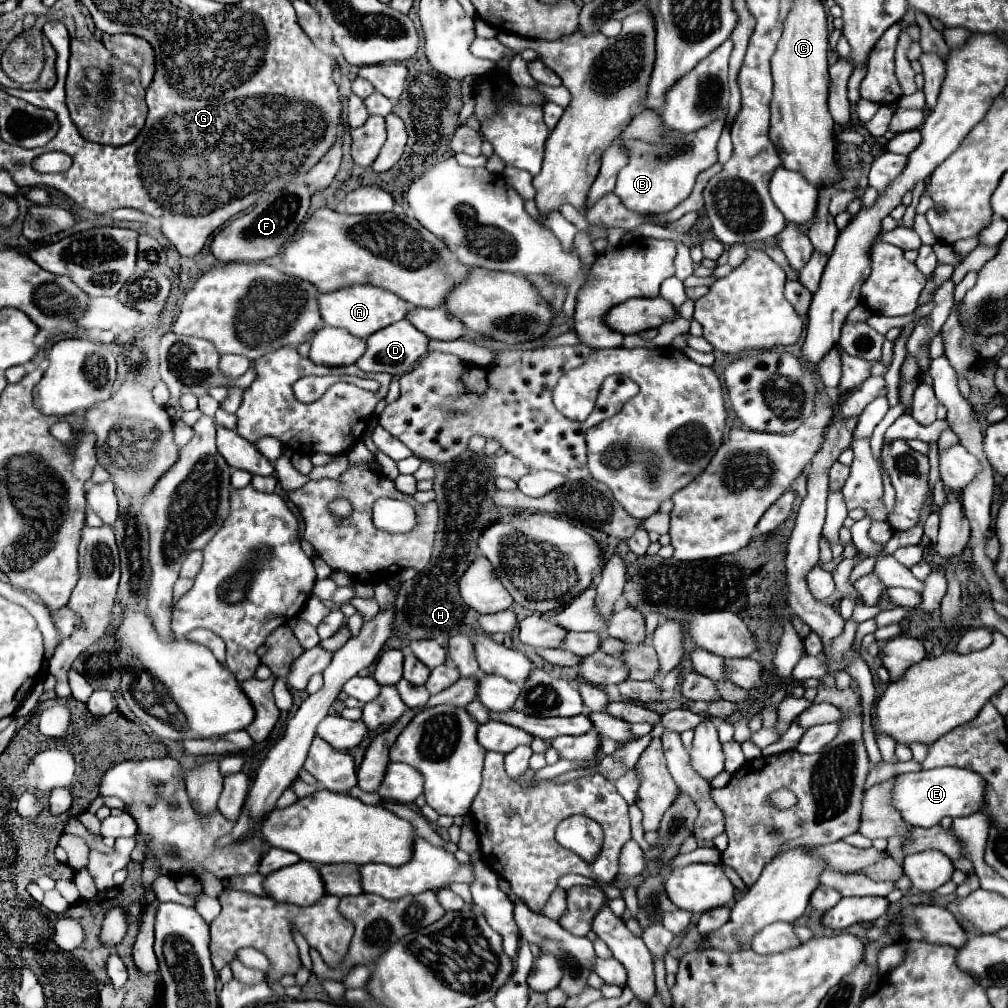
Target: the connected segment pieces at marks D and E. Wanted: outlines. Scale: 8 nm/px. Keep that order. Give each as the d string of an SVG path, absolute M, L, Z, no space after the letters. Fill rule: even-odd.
M401 320L401 322L395 322L387 328L381 328L375 334L371 334L367 338L365 354L355 364L363 372L387 372L391 376L403 376L413 368L413 364L421 356L427 354L427 342L429 342L429 338L423 332L417 332L415 326L411 326L407 320Z
M943 766L933 770L899 774L893 786L893 804L905 818L905 822L921 828L929 828L931 824L939 824L941 818L957 818L971 816L973 812L981 812L985 806L985 790L987 784L983 776L967 768Z

